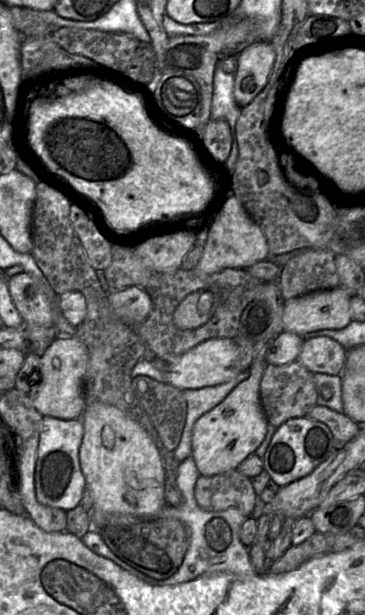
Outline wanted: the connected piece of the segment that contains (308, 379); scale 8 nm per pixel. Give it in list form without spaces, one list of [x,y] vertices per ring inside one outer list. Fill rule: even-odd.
[[[298,360],[286,365],[267,364],[260,383],[260,400],[268,424],[276,428],[290,419],[306,417],[318,400],[314,373]]]

